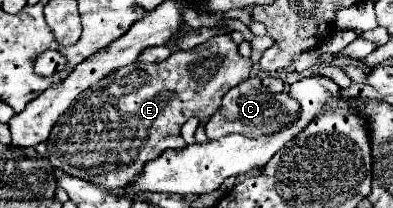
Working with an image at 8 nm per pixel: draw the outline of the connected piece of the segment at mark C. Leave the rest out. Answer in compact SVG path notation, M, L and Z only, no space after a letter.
M249 77L235 85L225 97L215 115L205 123L205 133L209 139L219 139L229 133L241 133L247 137L259 137L267 133L275 133L295 121L299 111L299 103L291 99L287 93L271 93L261 85L259 77Z

